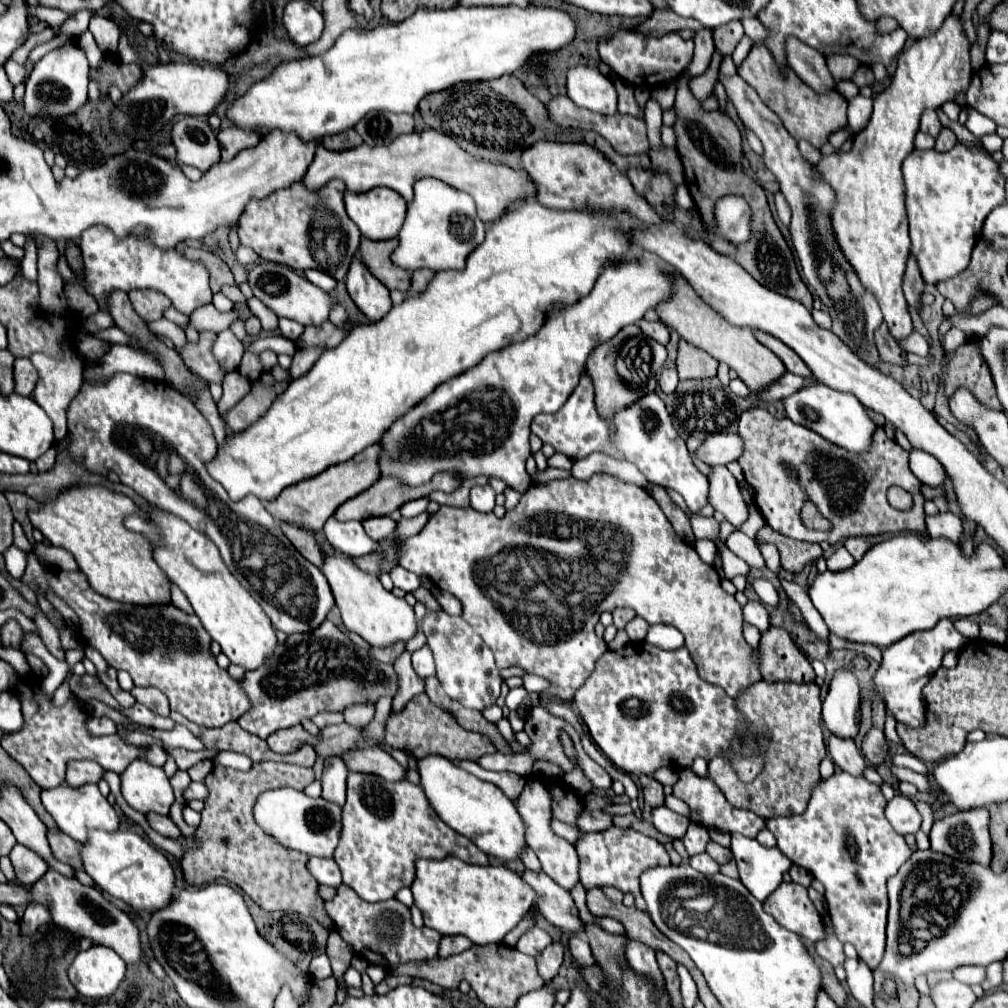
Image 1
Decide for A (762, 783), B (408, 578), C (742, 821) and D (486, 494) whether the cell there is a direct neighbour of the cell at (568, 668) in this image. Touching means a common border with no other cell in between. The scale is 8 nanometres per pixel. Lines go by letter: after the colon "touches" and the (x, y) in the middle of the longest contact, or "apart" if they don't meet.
A: touches (747, 687)
B: touches (408, 569)
C: apart
D: touches (480, 511)

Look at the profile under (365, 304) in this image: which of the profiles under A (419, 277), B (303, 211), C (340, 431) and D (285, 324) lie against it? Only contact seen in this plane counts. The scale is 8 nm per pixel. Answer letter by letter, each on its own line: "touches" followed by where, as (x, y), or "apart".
A: apart
B: touches (349, 266)
C: touches (383, 317)
D: apart

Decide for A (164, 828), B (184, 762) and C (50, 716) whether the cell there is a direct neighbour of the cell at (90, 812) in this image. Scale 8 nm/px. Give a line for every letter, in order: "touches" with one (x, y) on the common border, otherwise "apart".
A: apart
B: apart
C: touches (53, 787)

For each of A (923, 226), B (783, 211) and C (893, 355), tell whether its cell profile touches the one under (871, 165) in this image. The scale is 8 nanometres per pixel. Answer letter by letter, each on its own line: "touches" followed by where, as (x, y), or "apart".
A: touches (903, 200)
B: apart
C: touches (890, 332)

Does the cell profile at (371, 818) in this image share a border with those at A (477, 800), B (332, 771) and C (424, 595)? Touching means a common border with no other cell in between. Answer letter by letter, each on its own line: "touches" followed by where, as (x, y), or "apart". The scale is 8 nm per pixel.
A: touches (449, 825)
B: touches (345, 788)
C: apart

